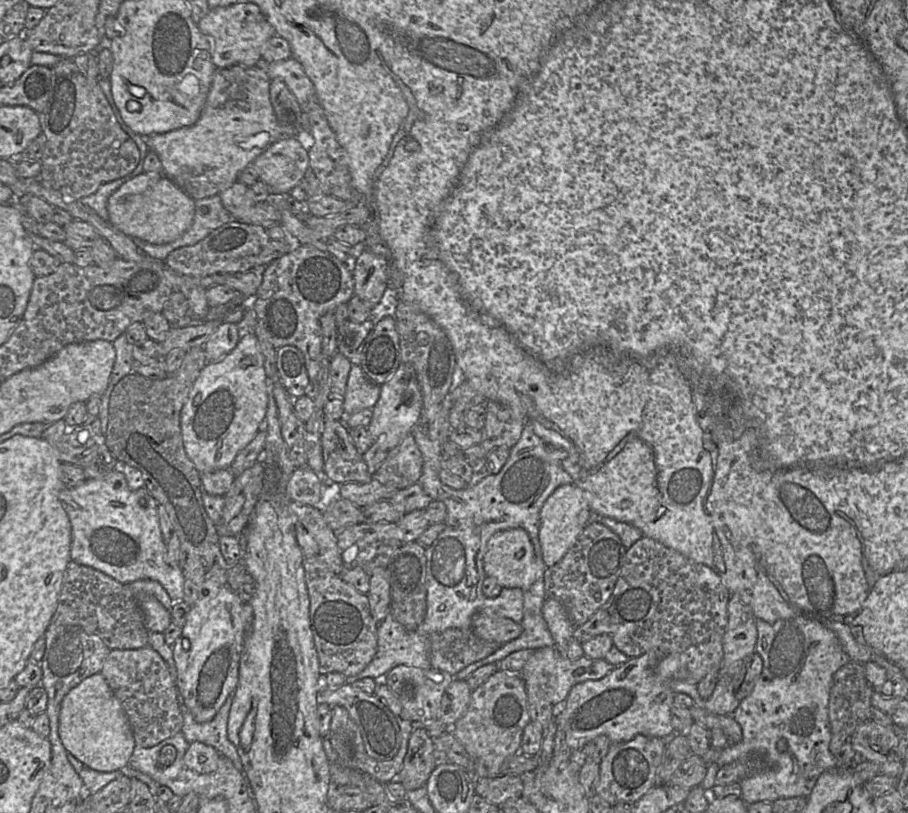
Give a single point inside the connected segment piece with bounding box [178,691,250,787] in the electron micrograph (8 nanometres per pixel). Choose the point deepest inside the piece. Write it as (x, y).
(214, 732)

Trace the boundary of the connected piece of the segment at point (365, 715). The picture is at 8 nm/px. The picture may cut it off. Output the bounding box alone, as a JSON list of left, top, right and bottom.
[318,674,401,761]

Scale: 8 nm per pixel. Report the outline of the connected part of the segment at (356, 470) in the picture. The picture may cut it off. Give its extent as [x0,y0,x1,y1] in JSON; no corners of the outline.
[321,414,373,485]

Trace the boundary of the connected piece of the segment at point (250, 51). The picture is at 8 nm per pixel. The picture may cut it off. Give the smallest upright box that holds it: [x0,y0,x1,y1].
[197,1,275,69]

